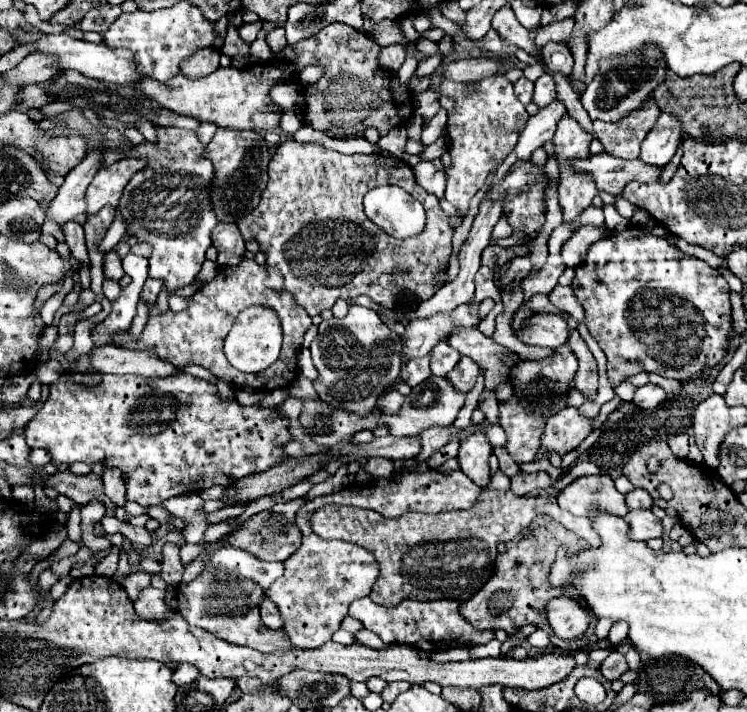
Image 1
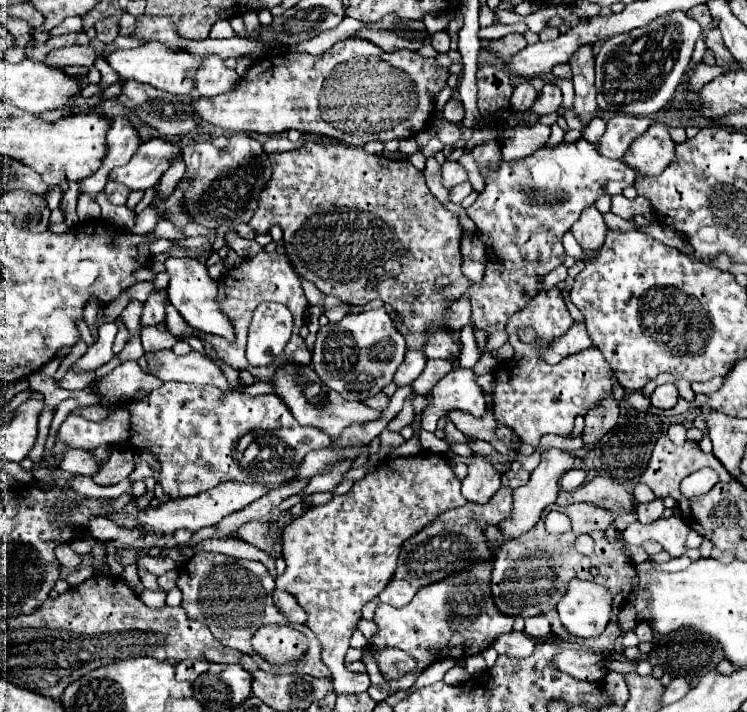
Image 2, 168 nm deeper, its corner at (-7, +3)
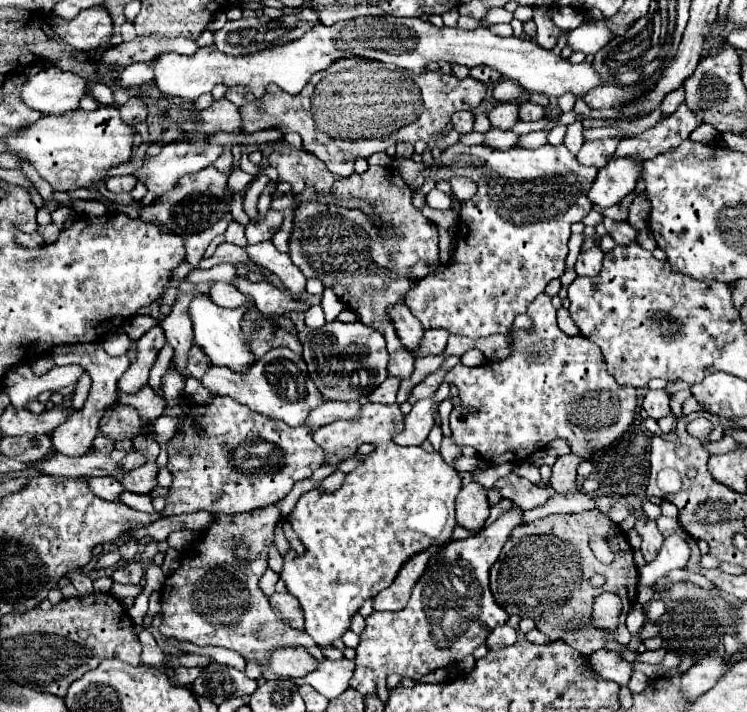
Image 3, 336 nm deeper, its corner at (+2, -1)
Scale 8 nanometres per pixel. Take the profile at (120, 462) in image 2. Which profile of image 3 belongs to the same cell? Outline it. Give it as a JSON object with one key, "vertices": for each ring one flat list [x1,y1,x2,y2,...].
{"vertices":[[132,452,132,454,128,454,126,458,124,458,124,464,120,464,118,468,122,468,122,470,134,470,134,468,138,468,138,466,142,466,146,462,146,458,144,458,144,454,140,454,140,452]]}

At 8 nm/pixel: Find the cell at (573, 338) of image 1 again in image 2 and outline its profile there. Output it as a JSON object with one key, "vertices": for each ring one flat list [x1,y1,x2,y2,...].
{"vertices":[[611,396,605,398,597,408,593,408,589,412,589,416,585,416,585,430,583,430,583,446,597,446,601,442,601,438,611,432,617,424,619,418,619,406,617,400,613,400]]}

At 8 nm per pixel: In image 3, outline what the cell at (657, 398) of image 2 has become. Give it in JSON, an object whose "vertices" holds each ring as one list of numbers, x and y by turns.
{"vertices":[[648,390,644,400,642,400,642,406,644,406,644,410,648,412,650,418,660,420,660,418,670,414,670,404,668,402,670,402,670,398,668,398,666,390]]}

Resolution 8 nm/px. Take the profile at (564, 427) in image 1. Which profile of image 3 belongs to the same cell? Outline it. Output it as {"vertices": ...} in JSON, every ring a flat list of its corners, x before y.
{"vertices":[[514,504,492,524,484,526,480,534,466,540,452,540,430,558,428,570,416,582,406,608,368,616,366,630,360,634,360,644,356,648,356,672,350,686,370,696,376,694,378,680,386,680,386,672,420,680,436,668,460,662,486,642,492,628,506,624,508,614,492,598,488,572,512,530,522,524,526,524,522,510]]}

